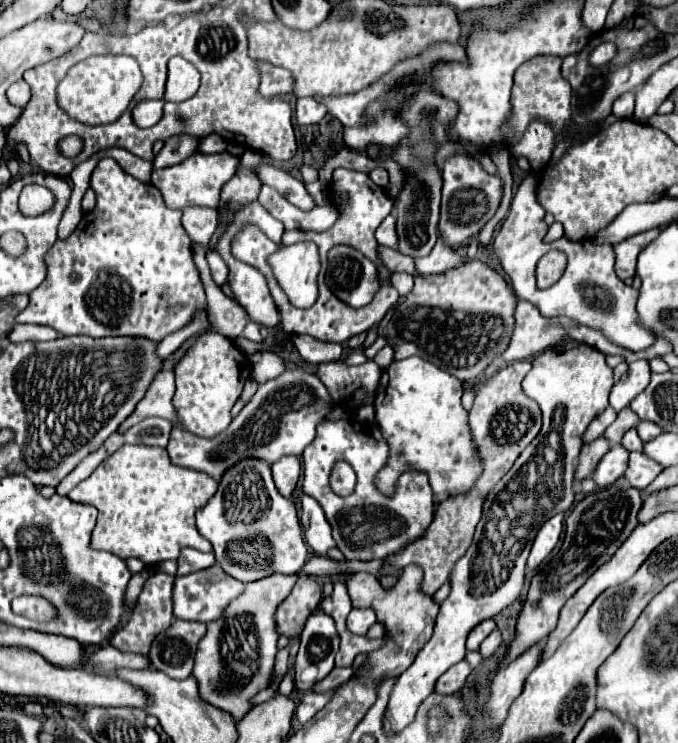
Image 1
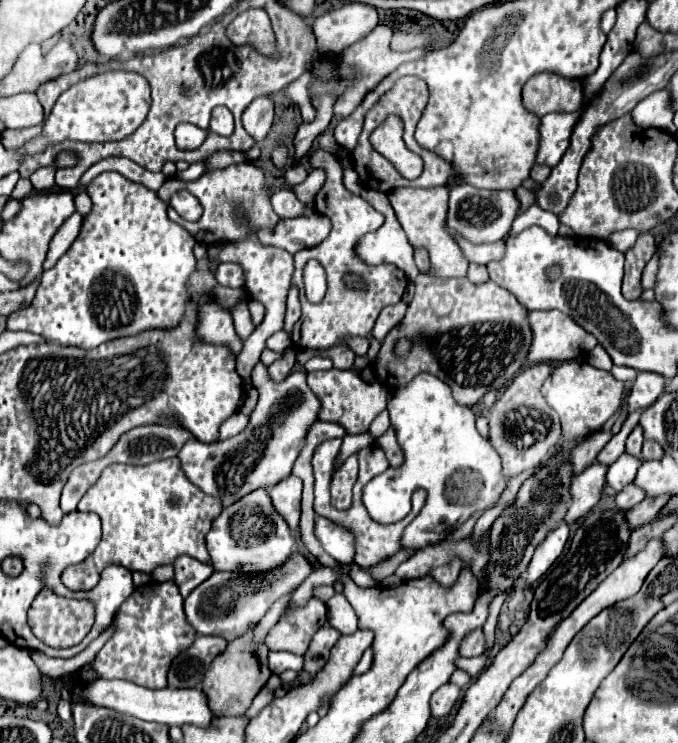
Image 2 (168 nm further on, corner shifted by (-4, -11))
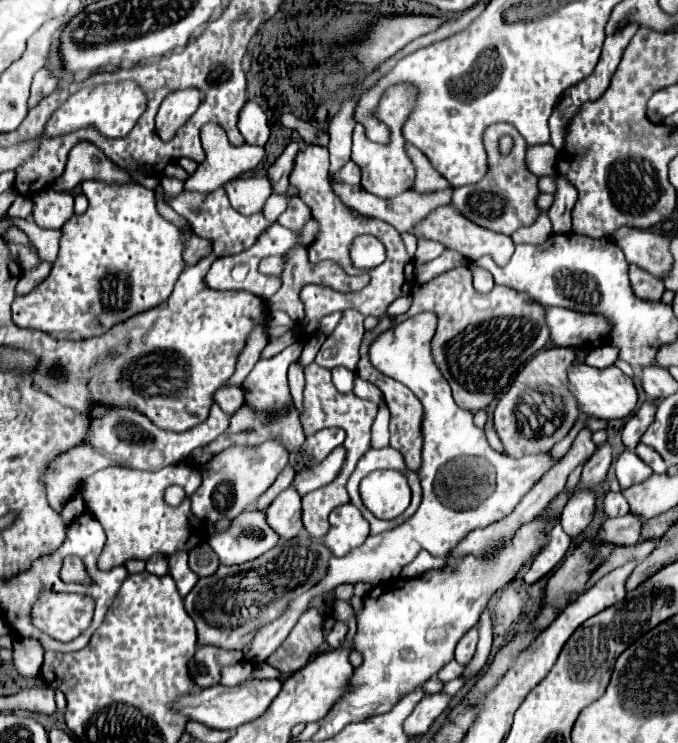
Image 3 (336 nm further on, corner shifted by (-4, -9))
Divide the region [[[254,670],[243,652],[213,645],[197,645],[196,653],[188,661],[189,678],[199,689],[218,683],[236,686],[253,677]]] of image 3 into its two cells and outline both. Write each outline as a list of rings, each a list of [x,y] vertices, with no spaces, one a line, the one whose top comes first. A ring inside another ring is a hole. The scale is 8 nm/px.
[[[197,645],[196,653],[188,661],[189,678],[199,689],[219,683],[221,667],[245,659],[243,652],[213,645]]]
[[[243,659],[238,663],[232,663],[229,666],[221,667],[220,684],[223,686],[236,686],[245,680],[248,680],[250,676],[253,677],[254,666],[247,662],[247,659]]]

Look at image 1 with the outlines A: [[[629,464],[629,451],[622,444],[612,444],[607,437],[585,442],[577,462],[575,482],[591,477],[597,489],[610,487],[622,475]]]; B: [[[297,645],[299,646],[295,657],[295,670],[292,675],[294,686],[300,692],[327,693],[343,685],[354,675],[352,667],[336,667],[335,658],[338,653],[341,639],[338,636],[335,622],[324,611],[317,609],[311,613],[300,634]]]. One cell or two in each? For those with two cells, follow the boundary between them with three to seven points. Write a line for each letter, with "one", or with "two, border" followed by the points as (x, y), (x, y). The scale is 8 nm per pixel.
A: two, border (613, 444), (599, 459), (591, 472), (591, 476)
B: two, border (335, 666), (313, 687), (314, 689)

